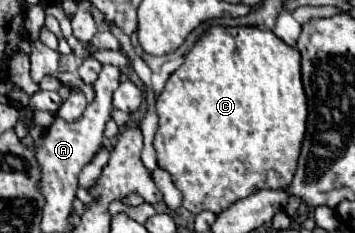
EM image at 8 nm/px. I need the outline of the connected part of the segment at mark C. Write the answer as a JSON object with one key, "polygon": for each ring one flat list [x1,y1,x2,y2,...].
{"polygon":[[209,26,203,36,193,44,193,48,185,54,183,64,169,76,165,90,157,96,157,114,159,114,159,130,155,134,155,150,157,150,157,164,159,168,167,170,175,182,175,186,183,192,183,206,199,214,203,210,211,210,215,214,227,210,237,200,243,200,251,194,255,194,261,188,285,188,291,184,297,158,301,152,301,142,307,128,307,100,301,84,301,56,295,48,287,46,283,40,279,40,271,30,261,30,255,26]]}

